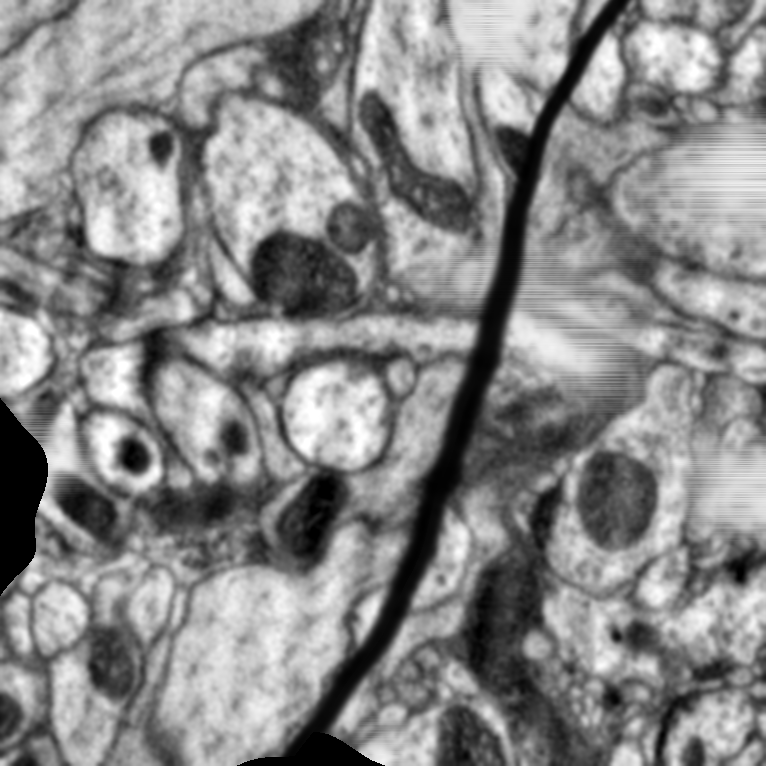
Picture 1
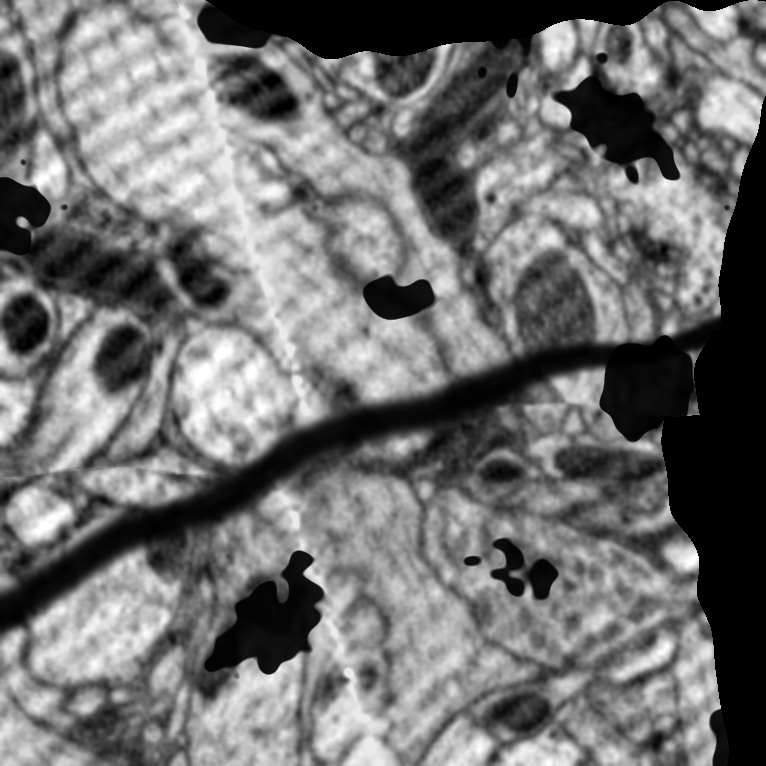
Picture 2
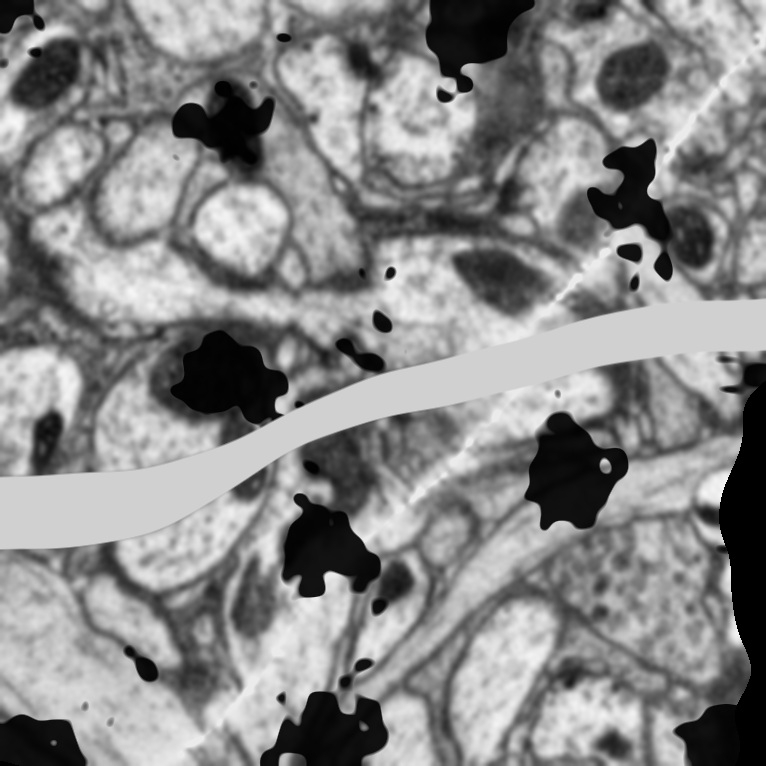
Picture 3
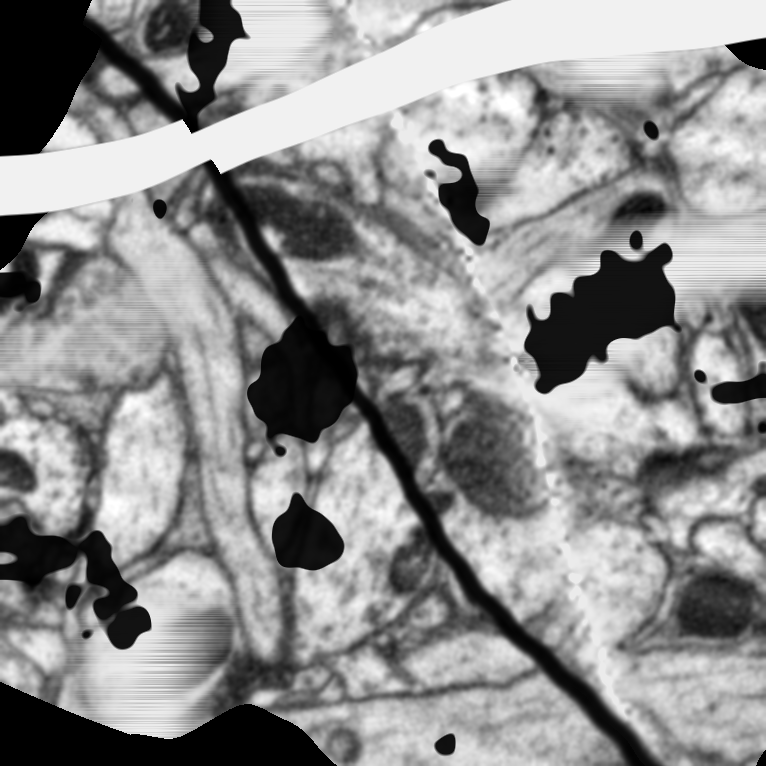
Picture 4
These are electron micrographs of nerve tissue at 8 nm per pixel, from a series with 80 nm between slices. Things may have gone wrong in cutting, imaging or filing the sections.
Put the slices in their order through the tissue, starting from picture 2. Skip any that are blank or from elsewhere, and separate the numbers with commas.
2, 1, 3, 4

